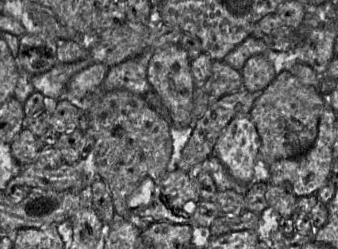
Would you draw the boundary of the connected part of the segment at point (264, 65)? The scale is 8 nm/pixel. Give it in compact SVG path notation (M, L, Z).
M265 55L250 57L241 70L243 88L255 94L264 91L276 78L277 72Z

